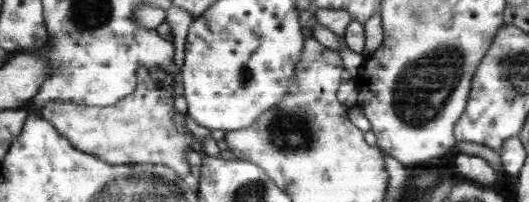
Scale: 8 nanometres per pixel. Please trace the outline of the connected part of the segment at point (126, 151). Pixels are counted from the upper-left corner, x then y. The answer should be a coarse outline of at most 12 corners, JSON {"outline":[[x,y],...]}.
{"outline":[[138,70],[112,106],[38,111],[108,164],[164,165],[191,179],[187,113]]}

